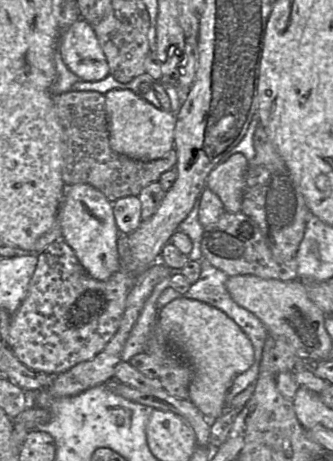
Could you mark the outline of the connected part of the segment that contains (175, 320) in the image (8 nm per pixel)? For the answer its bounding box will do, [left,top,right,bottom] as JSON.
[157,296,254,421]

